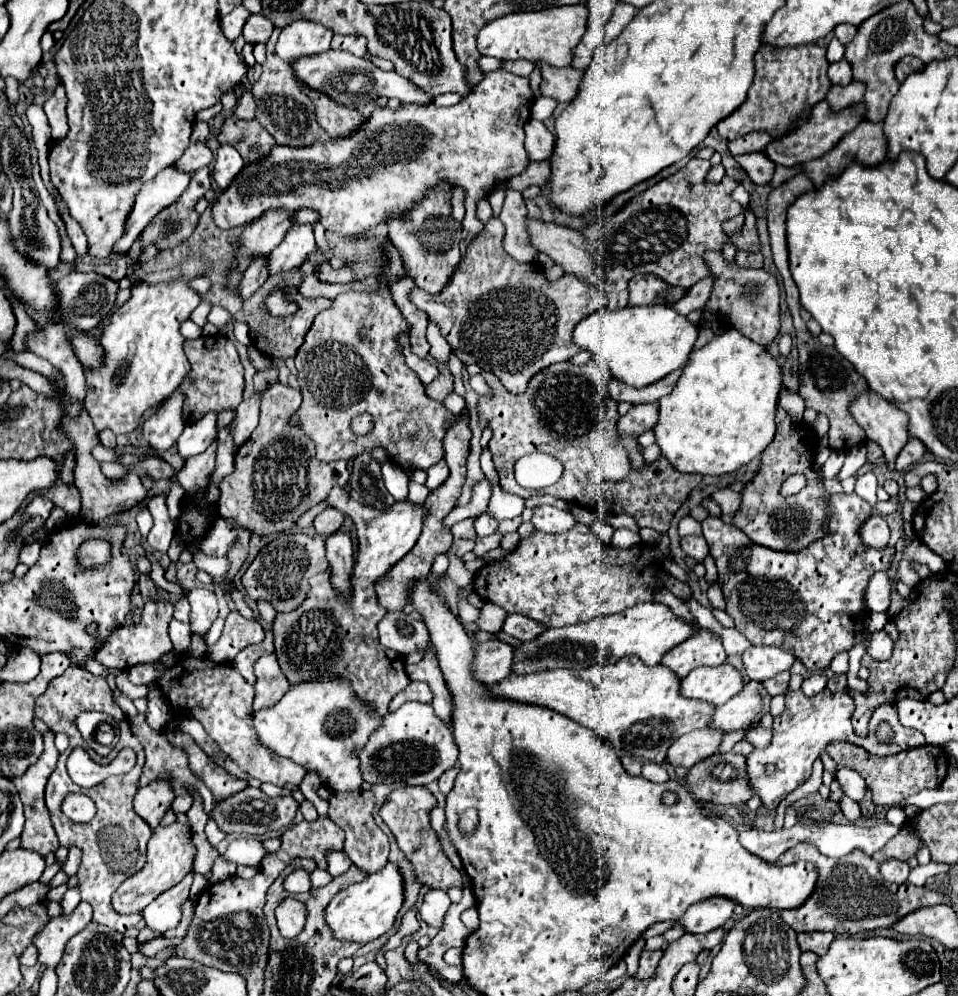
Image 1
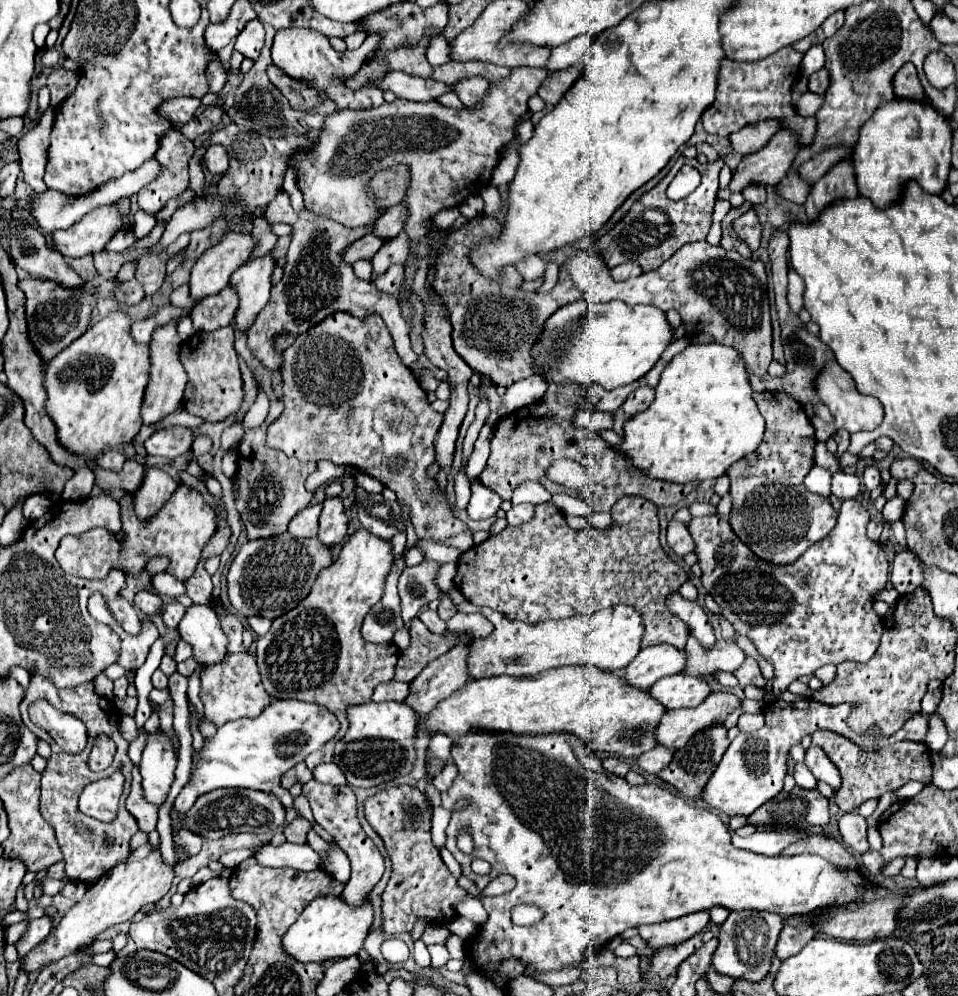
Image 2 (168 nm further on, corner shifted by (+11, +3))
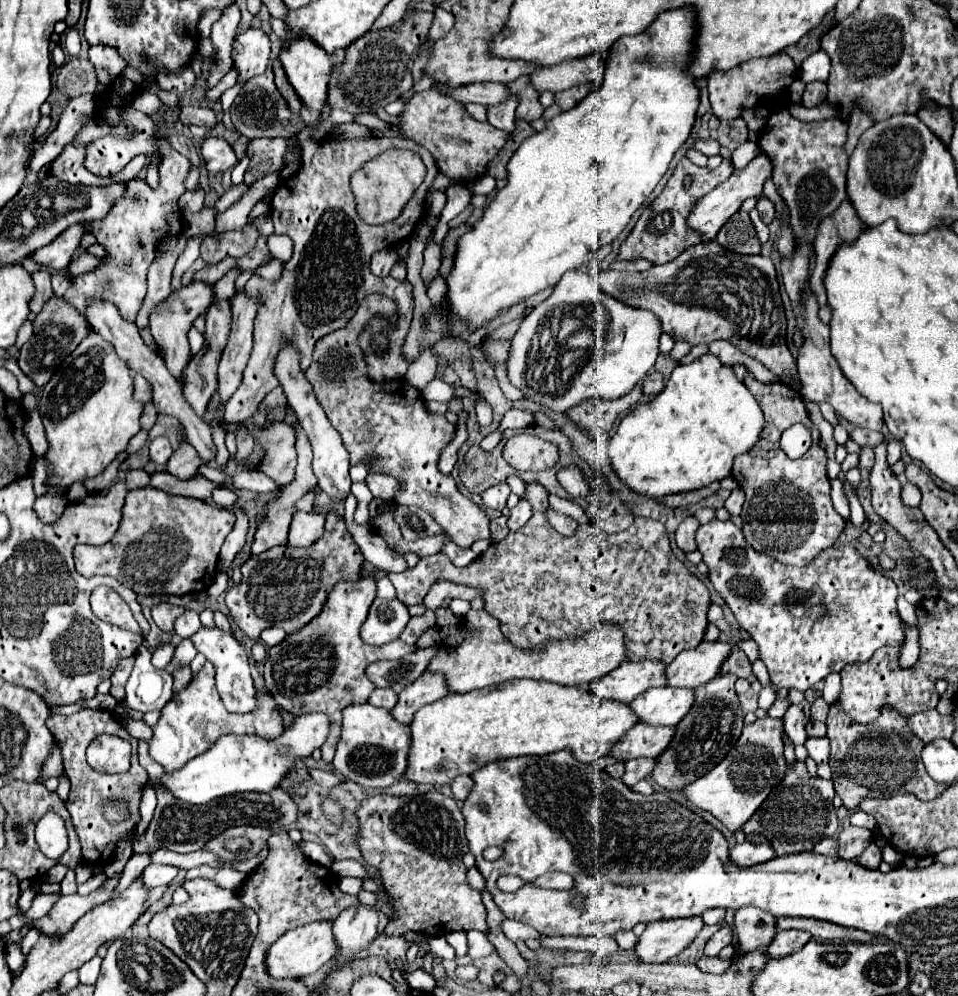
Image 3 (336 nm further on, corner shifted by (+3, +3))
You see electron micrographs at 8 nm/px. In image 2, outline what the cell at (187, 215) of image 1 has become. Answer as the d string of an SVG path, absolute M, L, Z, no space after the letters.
M175 127L159 139L159 151L153 159L161 165L161 171L157 179L153 179L137 193L137 203L143 211L157 213L169 199L179 197L187 189L187 169L193 151L193 143Z

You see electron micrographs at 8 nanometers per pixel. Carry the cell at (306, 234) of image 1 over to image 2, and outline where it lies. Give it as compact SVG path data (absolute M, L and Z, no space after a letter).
M269 255L253 259L241 265L231 275L231 287L237 291L239 307L235 313L235 327L241 333L247 333L255 323L255 317L269 301L271 289L271 273L275 267L275 259Z

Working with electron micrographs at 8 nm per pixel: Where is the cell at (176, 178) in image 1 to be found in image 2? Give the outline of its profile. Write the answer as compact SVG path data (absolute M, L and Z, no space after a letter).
M115 203L87 213L71 231L55 231L51 241L55 249L65 257L83 257L103 247L119 231L119 215L115 215Z

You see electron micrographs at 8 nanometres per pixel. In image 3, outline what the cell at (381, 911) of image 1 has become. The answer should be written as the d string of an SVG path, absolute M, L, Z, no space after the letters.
M323 919L323 921L313 921L313 923L287 931L267 951L269 973L273 977L301 977L303 979L303 977L319 971L325 963L333 961L339 955L339 943L335 943L331 927L333 927L333 921Z

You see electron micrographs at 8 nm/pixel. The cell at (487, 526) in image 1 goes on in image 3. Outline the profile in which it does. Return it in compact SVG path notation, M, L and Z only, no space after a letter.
M499 483L499 485L495 485L495 487L487 489L487 491L483 491L483 493L481 493L481 499L483 499L485 507L501 511L501 509L505 507L505 503L507 503L509 493L511 493L509 485L507 485L507 483Z

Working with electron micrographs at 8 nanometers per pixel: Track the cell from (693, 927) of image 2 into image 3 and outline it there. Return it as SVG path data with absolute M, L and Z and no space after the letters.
M701 917L661 919L647 925L637 943L637 955L645 963L667 963L693 943L705 927Z

